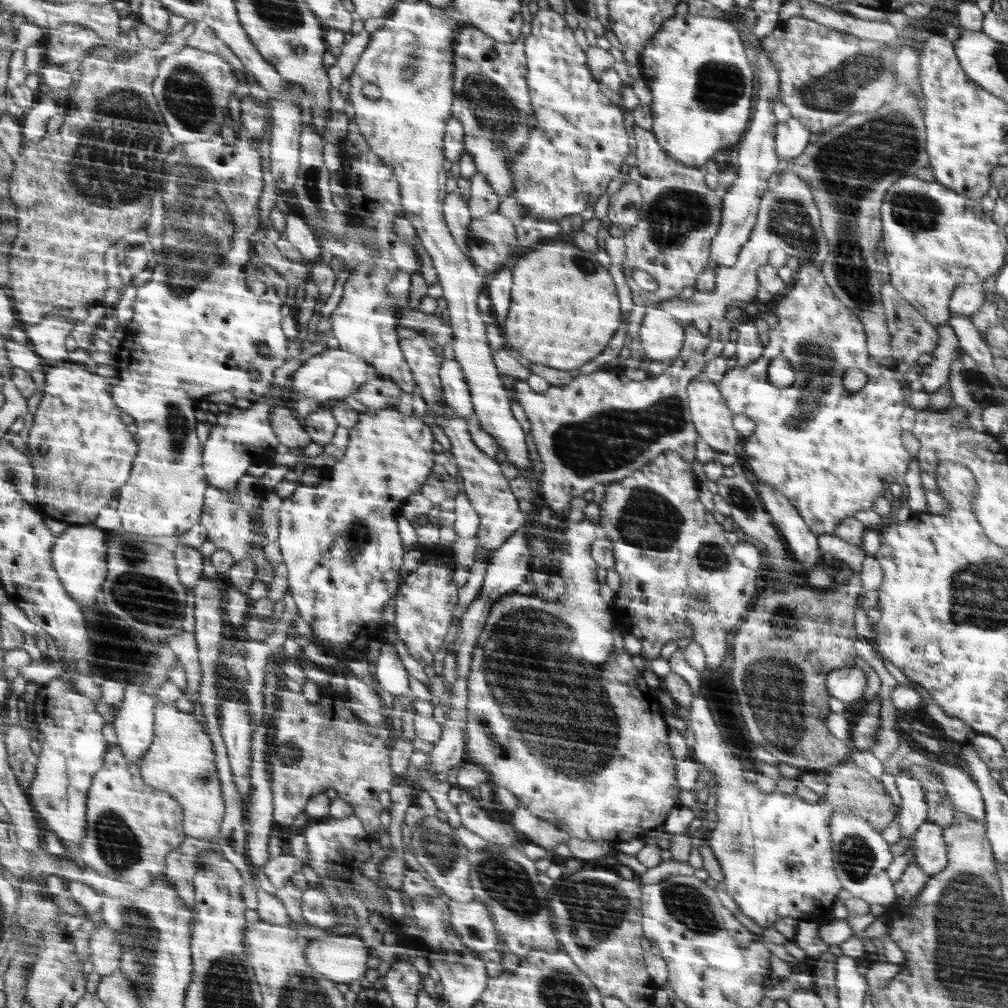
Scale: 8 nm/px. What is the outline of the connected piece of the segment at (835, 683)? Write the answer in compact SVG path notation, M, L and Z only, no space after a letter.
M854 666L830 672L826 680L827 691L832 698L838 698L845 704L859 700L866 690L866 676L864 672Z

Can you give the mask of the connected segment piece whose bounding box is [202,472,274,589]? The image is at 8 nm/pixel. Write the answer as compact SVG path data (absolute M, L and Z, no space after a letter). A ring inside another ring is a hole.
M249 472L238 480L235 495L226 494L224 496L228 510L222 510L222 489L212 485L204 498L202 522L203 526L209 530L209 540L214 542L218 549L232 552L237 561L252 559L256 563L256 577L263 581L262 583L267 589L274 578L274 570L263 553L264 546L260 544L264 538L262 527L260 524L254 524L254 520L261 520L261 504L263 498L270 492L272 489L265 488L260 484L260 474ZM254 527L257 530L253 530Z

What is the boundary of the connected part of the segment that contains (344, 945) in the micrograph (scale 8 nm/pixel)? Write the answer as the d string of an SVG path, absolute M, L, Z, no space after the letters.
M358 934L337 935L308 944L309 965L328 980L348 982L360 980L366 972L368 946Z

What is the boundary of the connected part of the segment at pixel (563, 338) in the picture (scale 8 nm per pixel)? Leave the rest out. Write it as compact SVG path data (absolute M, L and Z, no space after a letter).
M564 242L548 243L542 248L527 251L513 264L514 286L511 288L511 306L501 324L502 335L510 346L524 358L548 368L576 372L608 346L620 324L618 296L609 270L602 268L594 253L586 252Z

